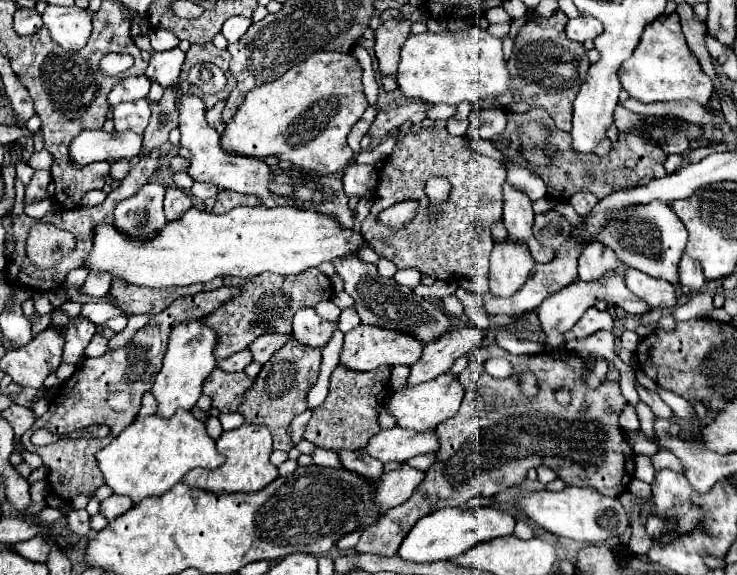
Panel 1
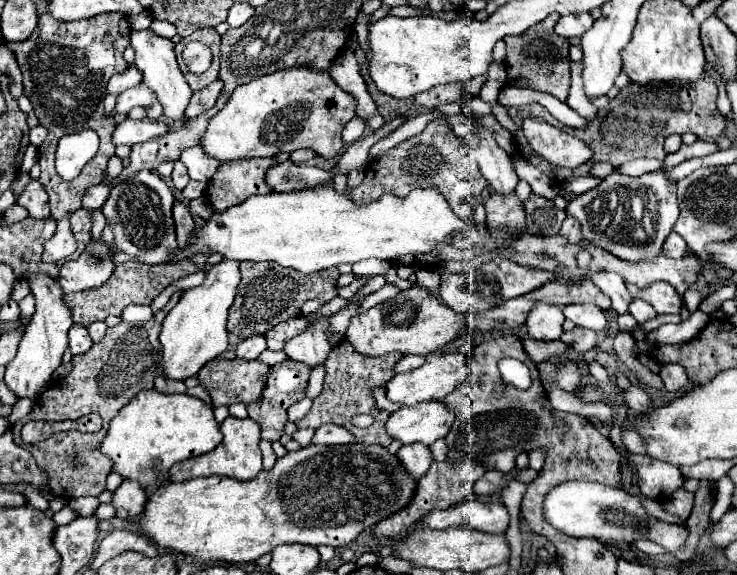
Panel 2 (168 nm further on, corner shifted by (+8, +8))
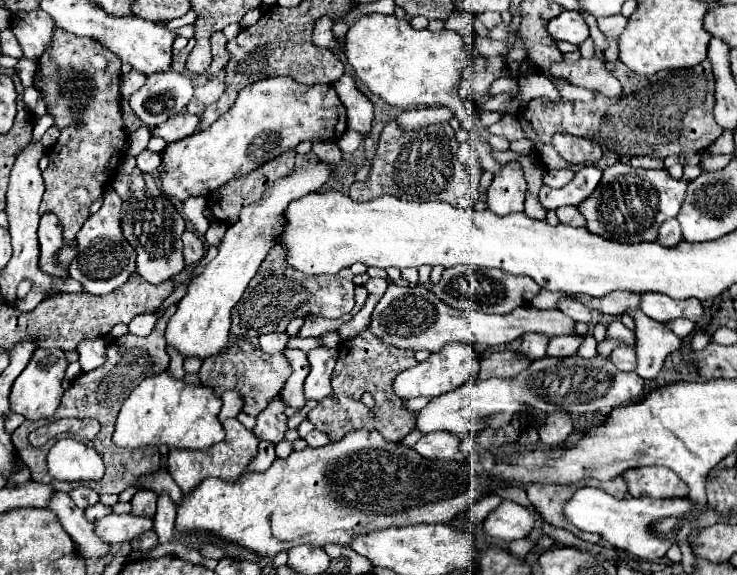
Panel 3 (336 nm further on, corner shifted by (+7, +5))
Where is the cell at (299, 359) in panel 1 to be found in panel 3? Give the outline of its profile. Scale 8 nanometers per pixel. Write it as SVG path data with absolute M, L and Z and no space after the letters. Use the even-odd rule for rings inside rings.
M275 396L269 406L257 416L257 430L253 428L253 434L259 440L267 440L267 442L281 442L285 438L287 432L287 416L285 416L285 408L287 404L281 400L281 396Z

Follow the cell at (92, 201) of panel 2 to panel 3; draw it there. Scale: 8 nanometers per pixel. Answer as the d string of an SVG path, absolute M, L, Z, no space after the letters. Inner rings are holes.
M109 188L103 194L103 206L93 214L77 232L79 252L69 266L69 276L75 278L89 294L109 294L119 288L135 272L135 250L125 242L121 234L121 198Z

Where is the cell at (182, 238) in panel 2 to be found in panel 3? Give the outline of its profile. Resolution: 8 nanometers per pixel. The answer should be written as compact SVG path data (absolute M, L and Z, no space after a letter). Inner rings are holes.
M185 230L183 238L183 254L185 254L185 264L195 264L203 258L205 254L205 244L193 230Z

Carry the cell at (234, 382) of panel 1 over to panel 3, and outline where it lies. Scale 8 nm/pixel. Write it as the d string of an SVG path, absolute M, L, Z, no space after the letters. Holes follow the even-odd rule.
M239 340L231 344L227 350L223 350L221 354L207 358L199 370L201 382L205 386L211 386L217 396L223 396L225 390L237 390L245 402L243 412L251 416L257 416L269 404L269 400L281 392L289 374L291 374L291 366L287 364L283 354L273 354L273 356L263 354L259 348L255 348L245 340Z

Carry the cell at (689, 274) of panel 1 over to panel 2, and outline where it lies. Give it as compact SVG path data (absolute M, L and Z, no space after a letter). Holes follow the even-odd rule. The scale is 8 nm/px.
M672 231L672 233L668 235L668 239L664 241L662 253L664 253L666 257L680 259L680 257L684 257L684 255L688 253L688 249L686 249L686 243L684 243L684 239L682 239L678 233L674 233L674 231Z

